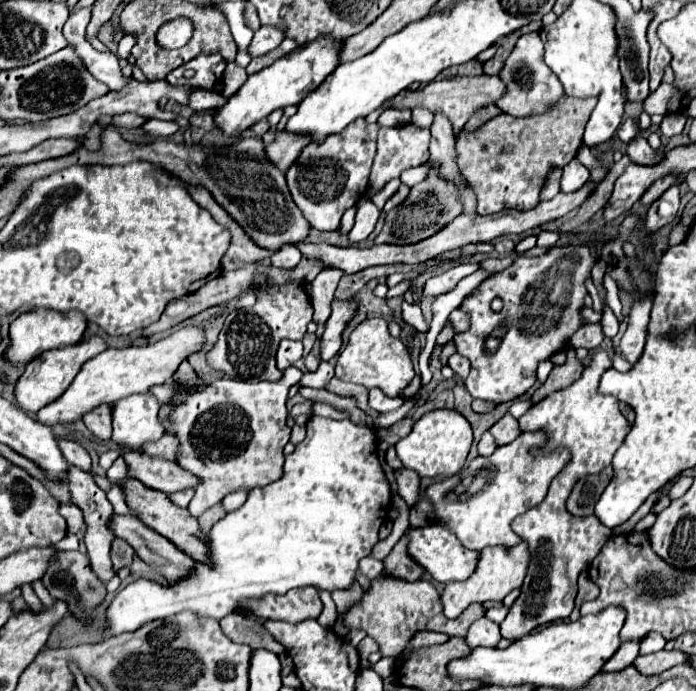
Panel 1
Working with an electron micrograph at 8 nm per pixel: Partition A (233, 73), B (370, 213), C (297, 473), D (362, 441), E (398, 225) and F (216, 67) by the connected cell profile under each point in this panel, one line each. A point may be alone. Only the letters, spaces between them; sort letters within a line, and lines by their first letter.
A
B
C D
E
F

